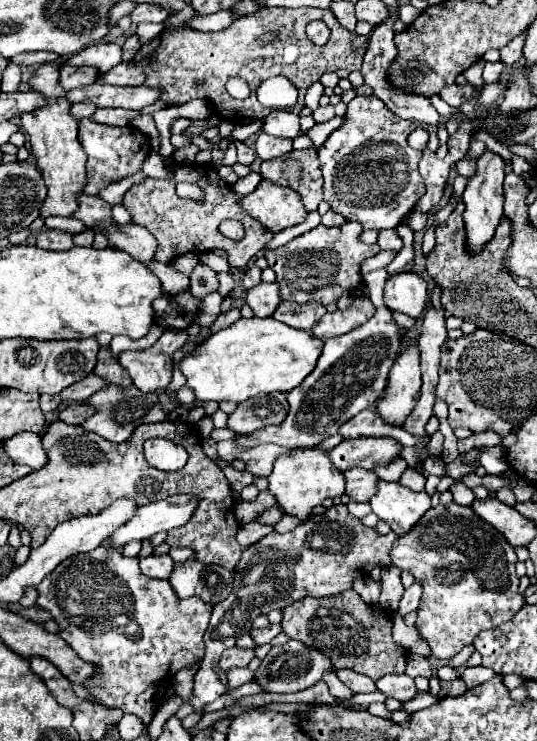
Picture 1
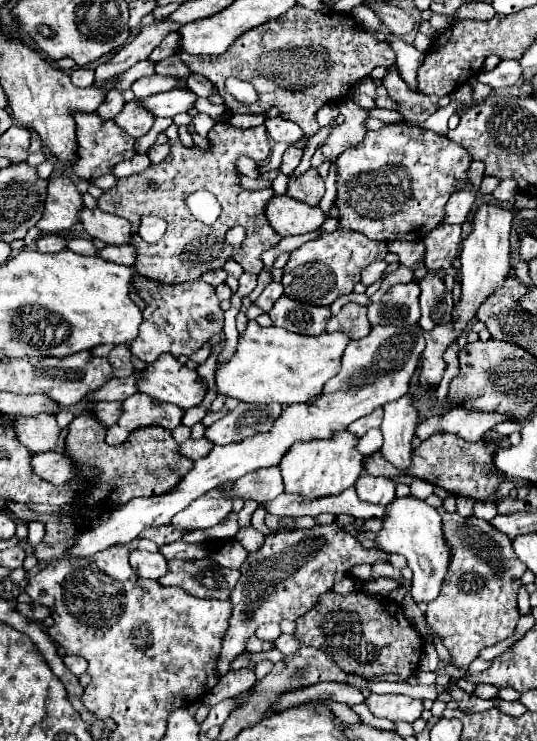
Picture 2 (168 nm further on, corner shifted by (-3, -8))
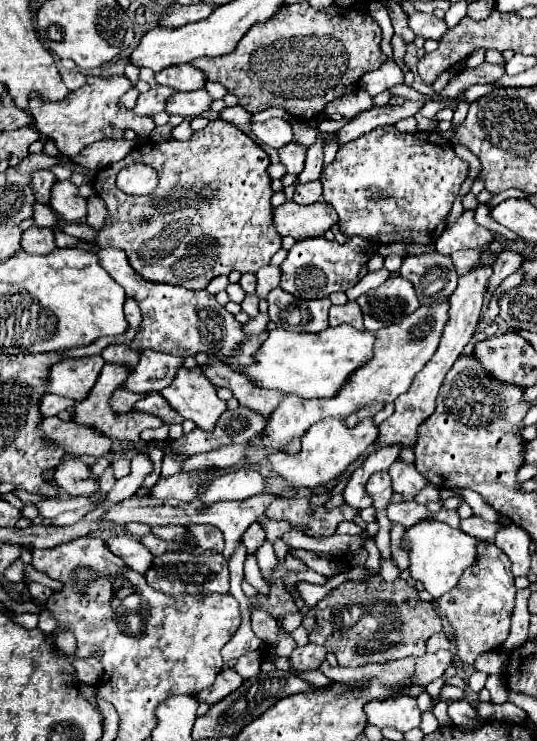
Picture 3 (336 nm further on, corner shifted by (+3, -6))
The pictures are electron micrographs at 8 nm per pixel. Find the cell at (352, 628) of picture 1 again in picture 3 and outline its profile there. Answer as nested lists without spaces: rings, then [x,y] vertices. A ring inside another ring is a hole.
[[[374,575],[366,581],[342,583],[308,611],[302,625],[308,629],[310,641],[326,645],[342,667],[360,667],[412,655],[422,657],[430,635],[442,629],[442,619],[432,603],[420,601],[418,591],[408,581],[386,583],[380,575]]]

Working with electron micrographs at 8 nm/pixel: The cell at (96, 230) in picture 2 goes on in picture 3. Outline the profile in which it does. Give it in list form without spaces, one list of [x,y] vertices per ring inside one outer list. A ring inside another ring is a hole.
[[[56,181],[52,185],[50,207],[68,223],[78,223],[86,217],[86,199],[78,193],[78,187],[72,181]]]

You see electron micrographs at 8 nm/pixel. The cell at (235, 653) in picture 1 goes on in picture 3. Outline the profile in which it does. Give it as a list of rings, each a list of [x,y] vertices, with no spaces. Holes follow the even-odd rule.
[[[226,667],[226,669],[222,669],[220,675],[216,677],[214,685],[208,687],[208,689],[204,689],[204,691],[200,691],[196,697],[198,697],[200,703],[214,705],[214,703],[218,703],[220,699],[224,699],[226,695],[230,695],[234,689],[238,689],[240,685],[242,685],[242,677],[240,677],[234,669]]]

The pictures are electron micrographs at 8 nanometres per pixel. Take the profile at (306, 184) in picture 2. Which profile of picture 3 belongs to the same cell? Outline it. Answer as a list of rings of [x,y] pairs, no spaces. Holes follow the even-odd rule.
[[[320,181],[296,185],[296,191],[294,191],[294,201],[296,203],[300,203],[300,205],[312,205],[312,203],[320,201],[320,197],[322,197],[322,185],[320,185]]]

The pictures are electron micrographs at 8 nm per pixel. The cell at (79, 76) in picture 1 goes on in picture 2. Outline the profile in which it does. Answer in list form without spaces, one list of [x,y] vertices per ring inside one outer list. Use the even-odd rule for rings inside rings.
[[[154,23],[150,27],[142,27],[142,31],[138,33],[138,37],[128,43],[126,47],[122,47],[108,63],[100,63],[96,67],[96,81],[106,81],[114,75],[124,73],[126,69],[130,69],[132,65],[136,65],[138,61],[144,61],[150,57],[150,53],[156,49],[158,41],[162,41],[166,37],[168,31],[180,29],[180,25],[176,23]]]

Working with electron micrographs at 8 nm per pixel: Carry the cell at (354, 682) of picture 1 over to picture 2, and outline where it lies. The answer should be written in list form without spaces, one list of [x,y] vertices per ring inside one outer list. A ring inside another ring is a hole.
[[[326,683],[326,685],[310,685],[306,689],[298,689],[294,693],[282,695],[274,703],[270,713],[276,711],[276,709],[298,707],[302,703],[318,701],[318,699],[334,699],[334,701],[340,701],[340,703],[346,703],[346,705],[356,705],[356,703],[364,703],[366,701],[362,691],[352,687],[352,685],[348,685],[348,683]]]

